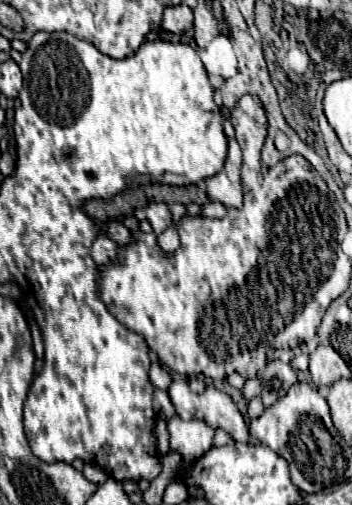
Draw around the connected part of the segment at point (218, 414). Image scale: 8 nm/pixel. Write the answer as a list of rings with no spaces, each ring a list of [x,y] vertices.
[[[175,379],[169,387],[169,397],[181,419],[203,419],[213,429],[225,429],[235,441],[249,441],[249,429],[237,405],[227,393],[209,385],[201,395],[195,395],[185,379]]]

